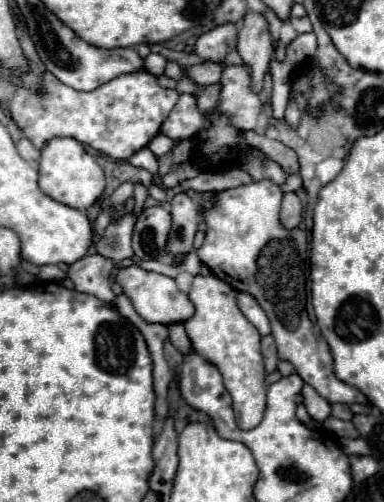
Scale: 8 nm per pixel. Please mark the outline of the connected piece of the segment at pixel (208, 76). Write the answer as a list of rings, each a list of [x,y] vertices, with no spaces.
[[[200,63],[200,65],[192,65],[186,73],[188,73],[188,77],[196,83],[196,85],[200,85],[200,87],[206,87],[206,85],[212,85],[212,83],[216,83],[218,79],[220,79],[220,75],[222,75],[222,65],[220,63]]]

